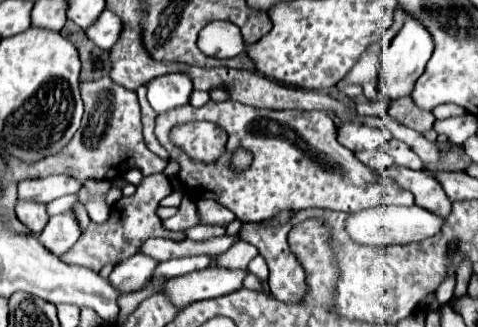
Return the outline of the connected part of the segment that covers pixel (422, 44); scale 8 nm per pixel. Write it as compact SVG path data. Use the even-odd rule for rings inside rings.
M406 17L406 23L404 27L400 29L400 33L394 37L394 41L382 49L380 53L380 73L378 73L378 91L382 95L386 95L388 99L400 99L400 97L406 97L412 93L414 89L414 83L416 79L424 73L426 69L426 63L432 55L432 49L434 49L434 43L432 43L432 37L430 33L418 25L418 21L414 21L414 17Z

